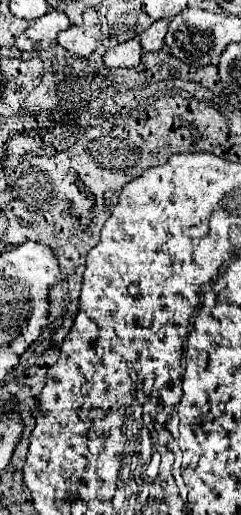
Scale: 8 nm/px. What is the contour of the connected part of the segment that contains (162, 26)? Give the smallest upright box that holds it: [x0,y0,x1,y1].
[140,18,170,52]

